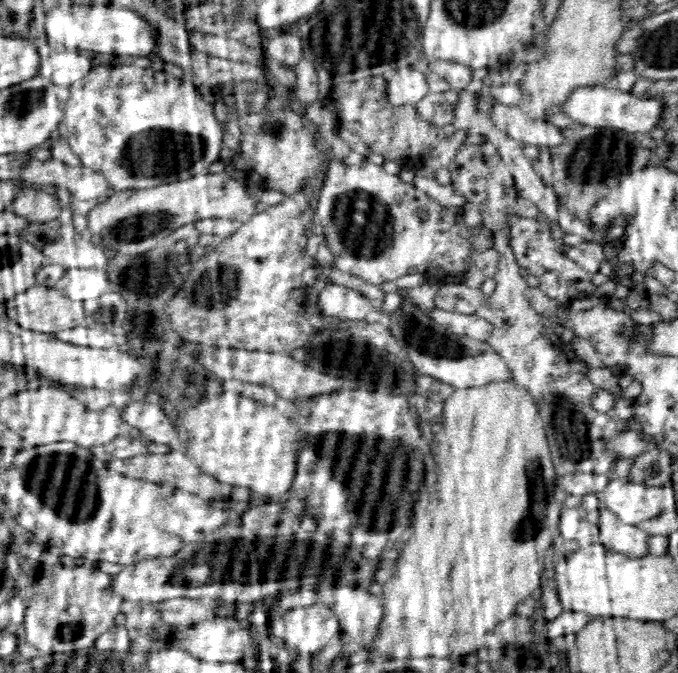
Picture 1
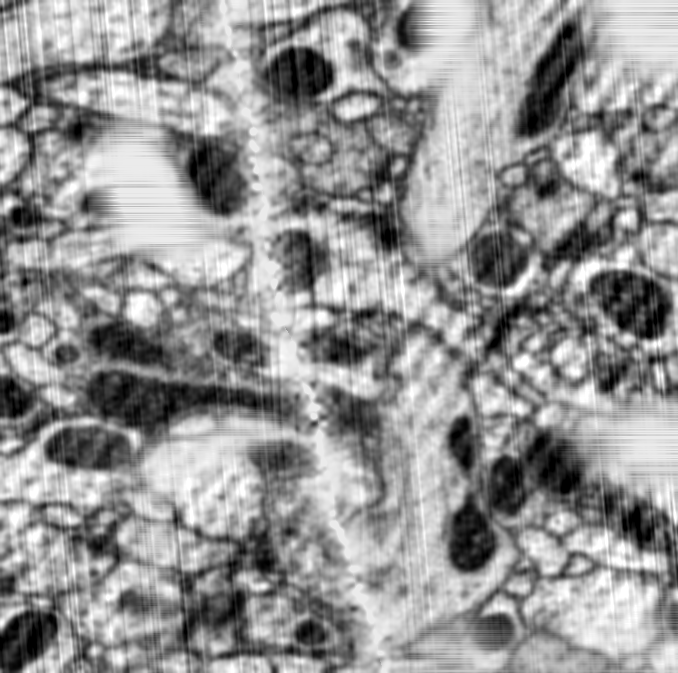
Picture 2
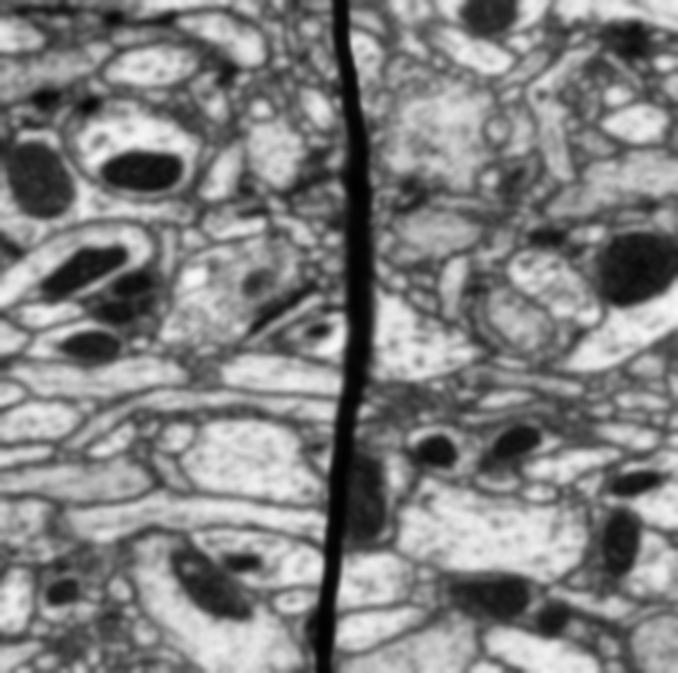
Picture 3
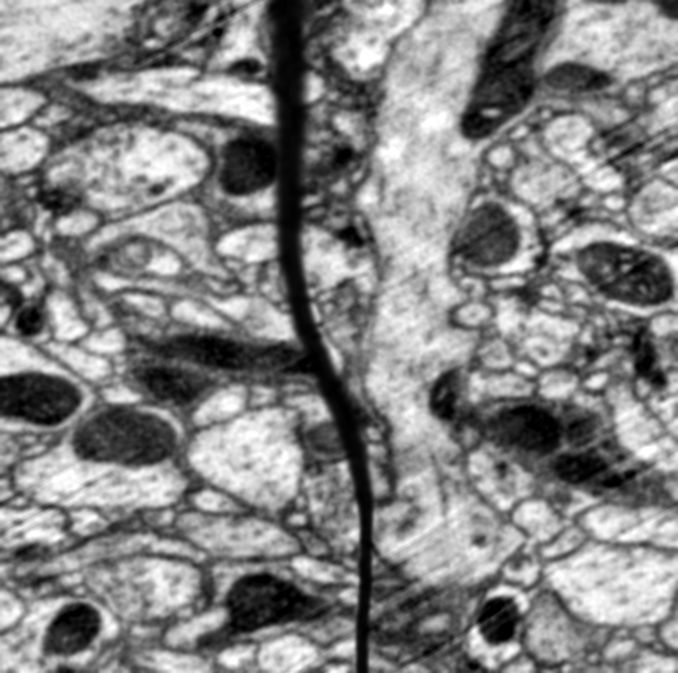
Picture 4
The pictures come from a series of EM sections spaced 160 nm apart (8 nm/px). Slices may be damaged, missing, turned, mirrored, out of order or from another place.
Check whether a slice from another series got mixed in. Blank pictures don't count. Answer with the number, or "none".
none

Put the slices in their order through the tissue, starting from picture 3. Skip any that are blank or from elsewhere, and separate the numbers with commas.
3, 1, 2, 4

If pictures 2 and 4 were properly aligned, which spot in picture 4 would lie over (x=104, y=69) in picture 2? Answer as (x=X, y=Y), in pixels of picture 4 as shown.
(x=99, y=63)

